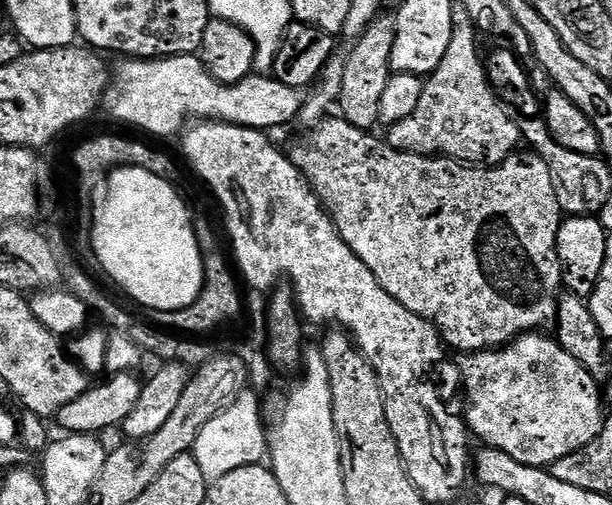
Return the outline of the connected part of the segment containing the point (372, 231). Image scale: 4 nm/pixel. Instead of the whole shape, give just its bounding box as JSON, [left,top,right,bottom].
[289,117,564,353]

